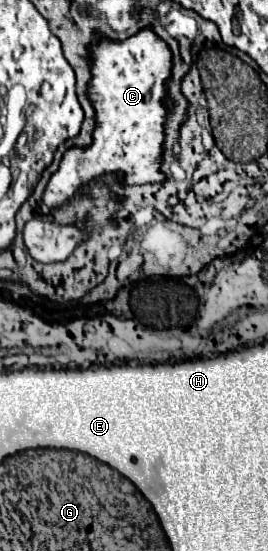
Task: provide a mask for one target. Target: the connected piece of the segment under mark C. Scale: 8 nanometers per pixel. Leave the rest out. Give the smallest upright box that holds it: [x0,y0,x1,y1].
[43,29,171,207]

